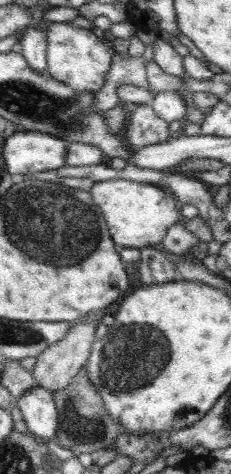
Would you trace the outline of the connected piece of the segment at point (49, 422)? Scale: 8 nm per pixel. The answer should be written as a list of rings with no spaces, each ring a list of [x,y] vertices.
[[[39,385],[26,389],[18,398],[17,407],[21,410],[23,421],[35,436],[44,441],[55,438],[58,425],[58,409],[53,394]]]

